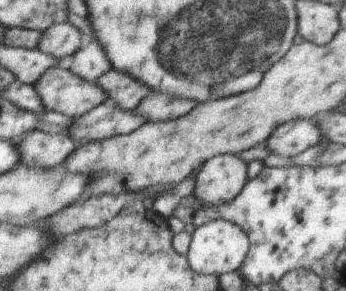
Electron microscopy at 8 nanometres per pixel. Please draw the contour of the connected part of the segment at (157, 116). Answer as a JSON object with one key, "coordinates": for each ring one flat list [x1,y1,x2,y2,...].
{"coordinates":[[152,91,135,111,145,117,145,122,166,122,187,115,197,105,196,100,177,99]]}

